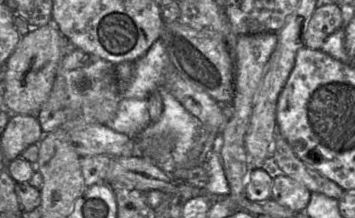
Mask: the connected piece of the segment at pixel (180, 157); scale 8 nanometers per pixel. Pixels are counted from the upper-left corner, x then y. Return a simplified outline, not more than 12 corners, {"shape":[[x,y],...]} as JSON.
{"shape":[[165,88],[148,99],[120,98],[107,126],[165,172],[184,165],[200,123]]}

